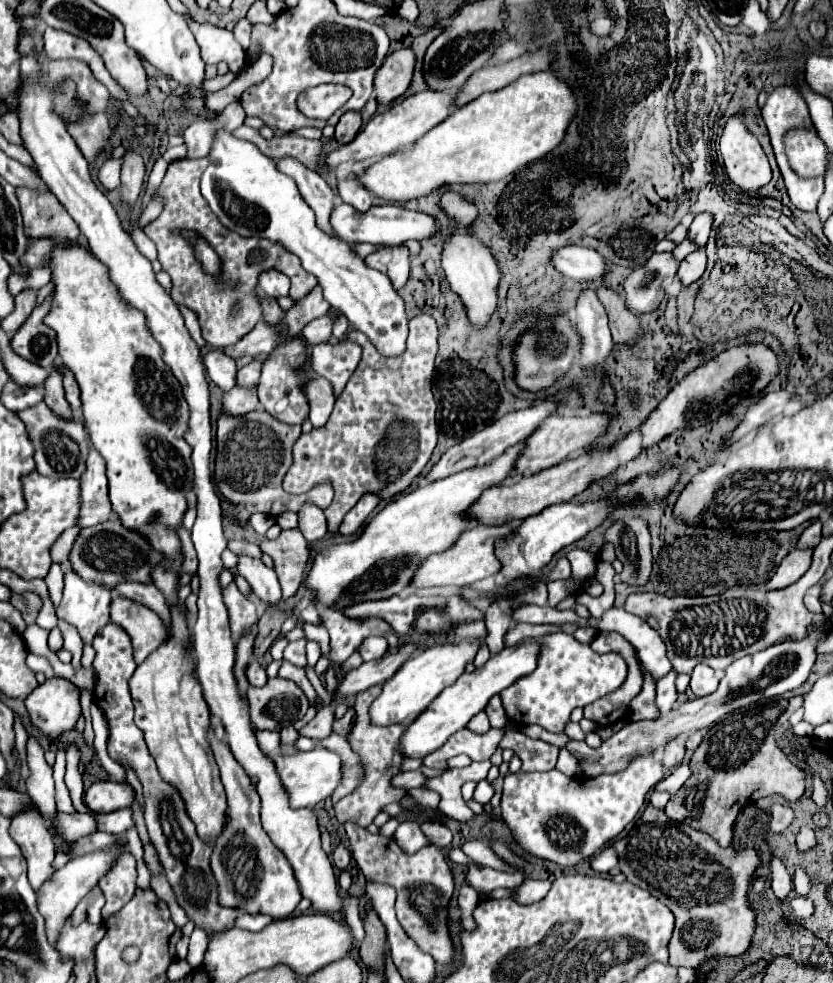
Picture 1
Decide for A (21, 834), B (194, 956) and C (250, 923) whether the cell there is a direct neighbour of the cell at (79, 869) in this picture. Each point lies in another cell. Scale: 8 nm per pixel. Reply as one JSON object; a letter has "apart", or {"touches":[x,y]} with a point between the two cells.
{"A":{"touches":[44,881]},"B":"apart","C":"apart"}

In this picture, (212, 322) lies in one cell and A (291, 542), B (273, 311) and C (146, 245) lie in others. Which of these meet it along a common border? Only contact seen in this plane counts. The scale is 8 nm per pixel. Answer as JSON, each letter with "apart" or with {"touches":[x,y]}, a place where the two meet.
{"A":"apart","B":{"touches":[261,308]},"C":{"touches":[152,241]}}

